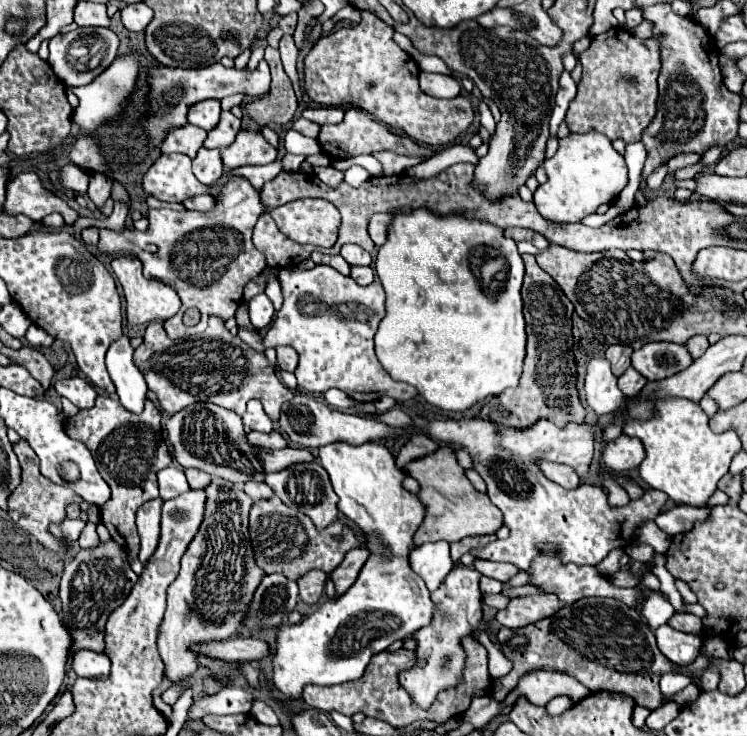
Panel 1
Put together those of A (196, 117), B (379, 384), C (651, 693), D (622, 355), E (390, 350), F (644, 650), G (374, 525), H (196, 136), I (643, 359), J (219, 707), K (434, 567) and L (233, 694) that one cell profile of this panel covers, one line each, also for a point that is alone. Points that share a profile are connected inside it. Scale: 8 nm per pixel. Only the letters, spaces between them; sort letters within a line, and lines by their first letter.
A
B
C F
D
E
G
H
I
J L
K

